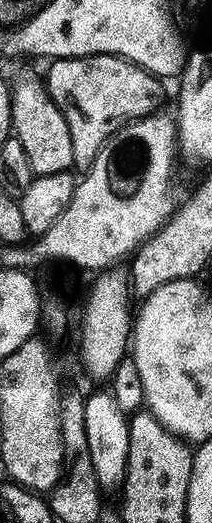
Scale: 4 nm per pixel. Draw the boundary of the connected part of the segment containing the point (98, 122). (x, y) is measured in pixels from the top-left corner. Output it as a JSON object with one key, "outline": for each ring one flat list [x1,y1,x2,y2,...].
{"outline":[[95,54,85,58,57,58,47,66,46,89,62,116,66,116,72,161,77,167,89,167,105,142,129,122,157,113,161,79,124,58]]}

